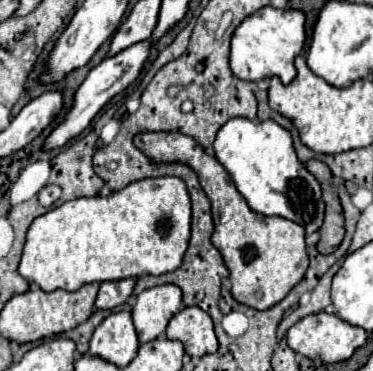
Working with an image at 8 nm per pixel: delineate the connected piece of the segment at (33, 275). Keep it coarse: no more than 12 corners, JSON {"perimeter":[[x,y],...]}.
{"perimeter":[[182,179],[80,197],[32,221],[42,291],[162,275],[190,239]]}

